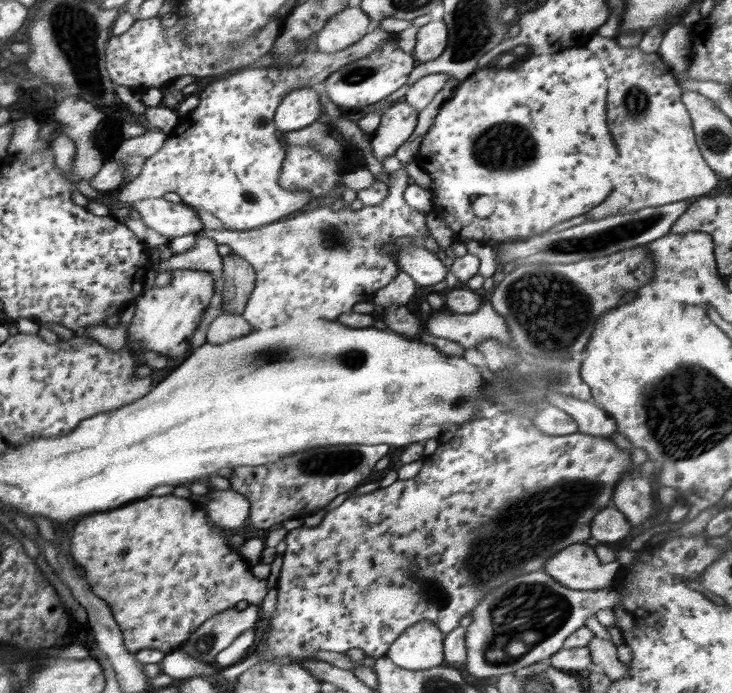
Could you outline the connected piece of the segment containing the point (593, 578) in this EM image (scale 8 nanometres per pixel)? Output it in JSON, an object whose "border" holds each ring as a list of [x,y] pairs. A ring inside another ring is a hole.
{"border":[[[576,542],[548,558],[542,569],[566,588],[593,590],[613,587],[621,567],[616,560],[602,564],[593,547]]]}

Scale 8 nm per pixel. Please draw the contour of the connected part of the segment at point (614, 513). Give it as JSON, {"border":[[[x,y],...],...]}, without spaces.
{"border":[[[609,505],[598,510],[598,514],[594,515],[590,526],[590,536],[596,538],[599,543],[610,545],[618,542],[630,535],[634,529],[634,526],[628,524],[625,514],[622,514],[615,506]]]}

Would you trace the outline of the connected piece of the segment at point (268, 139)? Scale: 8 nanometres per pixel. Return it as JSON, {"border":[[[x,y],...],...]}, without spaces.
{"border":[[[372,28],[361,40],[333,54],[306,51],[300,66],[270,64],[262,68],[244,68],[228,78],[212,82],[201,92],[200,103],[196,109],[180,116],[178,123],[166,137],[166,143],[144,162],[142,172],[138,173],[137,178],[125,184],[110,198],[118,202],[135,203],[140,199],[160,198],[166,193],[175,192],[184,205],[189,205],[197,211],[206,210],[222,222],[223,228],[234,230],[253,229],[296,212],[298,208],[306,206],[313,195],[308,190],[298,191],[298,188],[296,191],[283,190],[278,184],[278,174],[286,158],[286,147],[278,143],[278,136],[276,136],[275,112],[278,105],[293,90],[311,87],[322,82],[342,66],[370,54],[394,35],[390,31]]]}

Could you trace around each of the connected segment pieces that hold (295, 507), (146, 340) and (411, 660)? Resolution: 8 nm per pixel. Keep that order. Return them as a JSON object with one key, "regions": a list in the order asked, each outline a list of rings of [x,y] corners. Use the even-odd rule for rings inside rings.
{"regions":[[[[356,444],[356,446],[318,446],[314,450],[304,450],[298,452],[290,458],[282,458],[278,462],[268,462],[260,466],[234,466],[233,474],[228,478],[230,481],[230,489],[236,491],[248,498],[250,501],[250,525],[254,525],[256,529],[264,529],[265,531],[275,524],[283,523],[295,516],[306,515],[320,508],[326,507],[338,494],[348,492],[356,486],[360,486],[366,476],[374,470],[376,462],[380,458],[390,456],[388,454],[390,446],[388,444],[378,444],[378,446],[366,446],[366,444]]],[[[174,269],[170,271],[170,274],[172,274],[170,282],[164,287],[143,288],[142,294],[135,298],[136,311],[127,327],[127,338],[133,346],[143,342],[145,350],[158,351],[164,356],[175,358],[189,349],[190,340],[192,340],[198,324],[202,322],[202,314],[208,308],[212,296],[220,288],[220,285],[215,282],[214,275],[204,269]]],[[[420,621],[406,629],[389,646],[387,657],[399,668],[426,670],[445,664],[442,630],[430,621]]]]}

